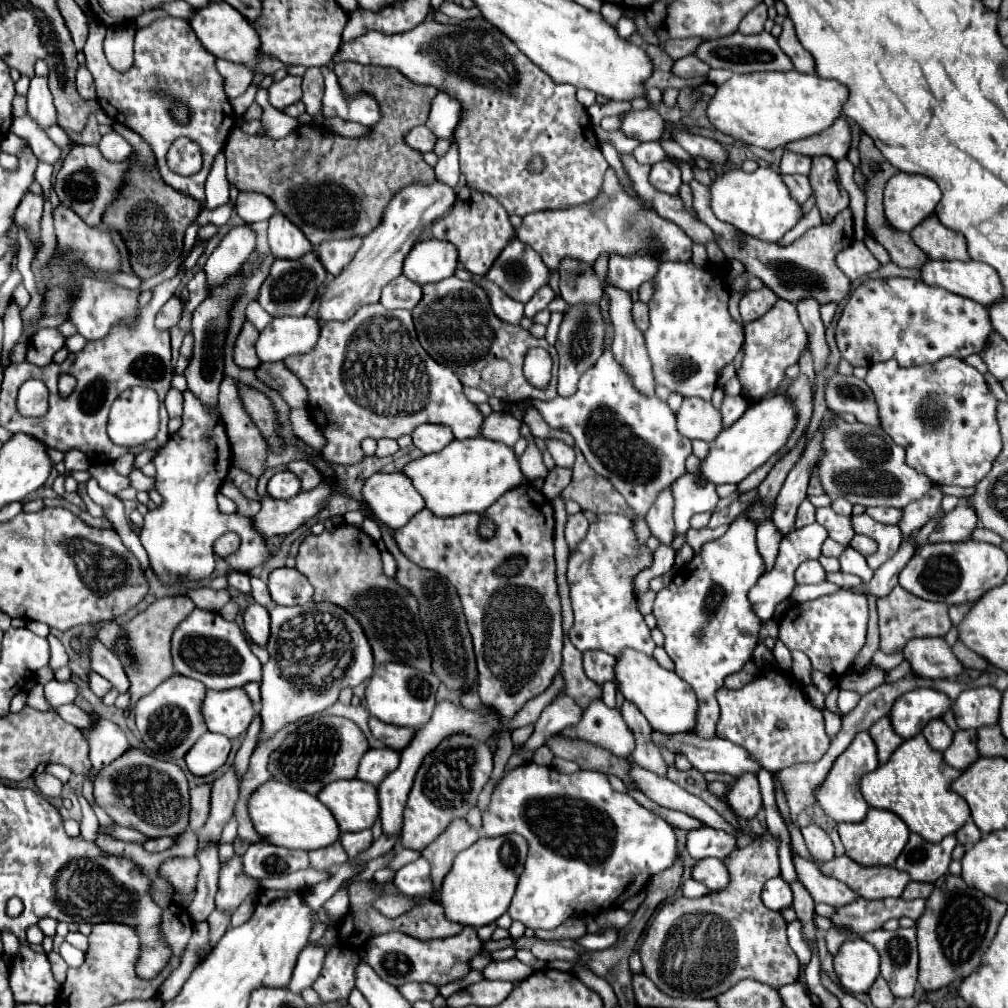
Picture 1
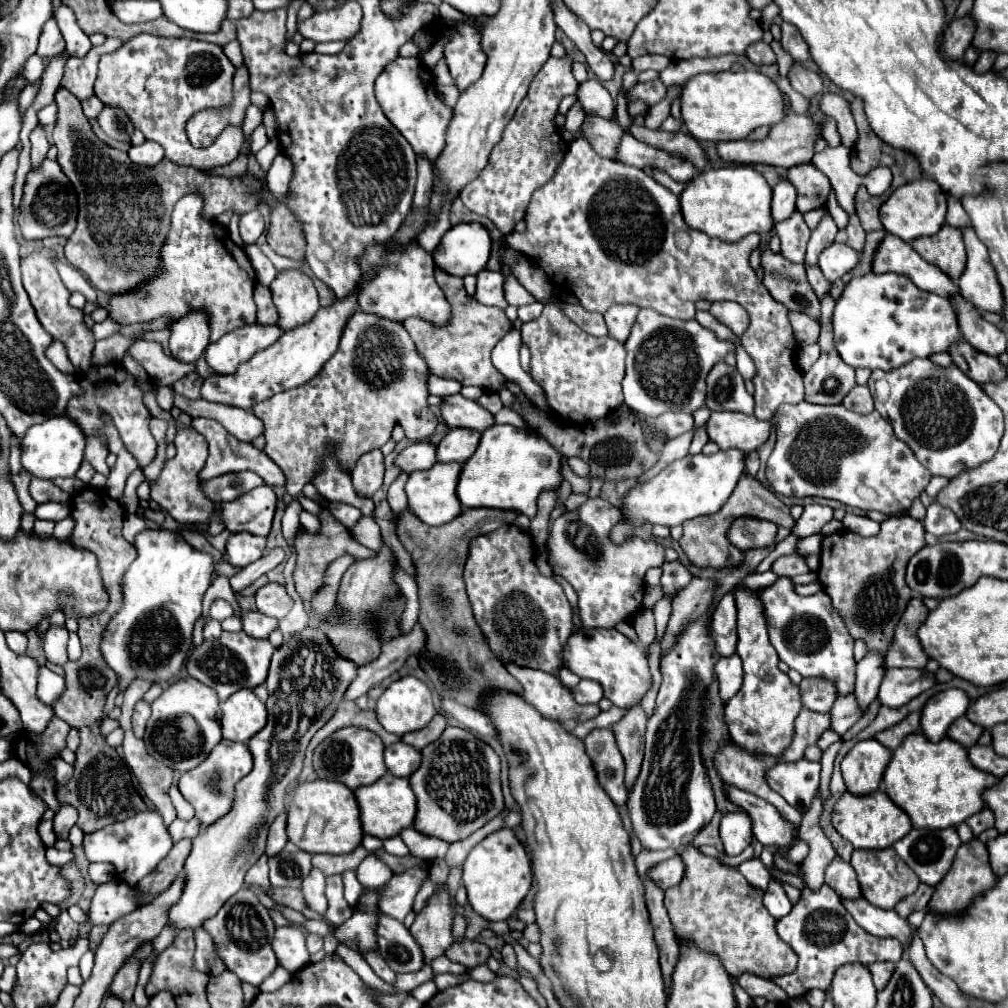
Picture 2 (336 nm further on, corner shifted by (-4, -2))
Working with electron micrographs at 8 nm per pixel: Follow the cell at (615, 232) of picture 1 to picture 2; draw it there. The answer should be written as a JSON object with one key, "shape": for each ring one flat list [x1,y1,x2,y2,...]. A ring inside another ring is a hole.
{"shape":[[583,136,569,144,555,176,535,190,525,212,525,222,525,232,511,232,505,236,509,246,527,254,527,258,543,268,555,286,567,286,589,312,605,314,613,304,637,304,639,308,651,308,669,318,691,320,695,318,697,300,733,300,741,304,751,318,741,342,757,366,757,376,753,378,755,416,759,420,771,420,771,414,781,404,798,404,804,400,803,375,795,364,798,344,787,318,787,308,773,300,749,264,749,254,761,244,759,234,749,234,731,244,687,228,679,214,679,198,671,190,657,184,639,168,599,158]]}

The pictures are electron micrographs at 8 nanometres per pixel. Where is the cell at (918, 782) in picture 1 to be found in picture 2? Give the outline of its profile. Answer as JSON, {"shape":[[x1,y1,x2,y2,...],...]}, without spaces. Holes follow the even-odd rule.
{"shape":[[911,734,903,740,883,776,883,790,909,814,913,828,949,828,965,822,971,814,985,808,981,794,995,784,997,778,993,774,971,766,967,748,951,738,933,744,923,734]]}

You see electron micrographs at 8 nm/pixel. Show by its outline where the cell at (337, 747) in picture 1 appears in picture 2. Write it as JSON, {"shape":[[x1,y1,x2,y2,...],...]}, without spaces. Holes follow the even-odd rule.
{"shape":[[343,728,317,746,313,754,315,772,319,774,319,778,335,780,349,786,351,790,357,790,359,786,377,782,377,778,387,772,387,766,383,762,383,750,383,742,375,732,363,728]]}

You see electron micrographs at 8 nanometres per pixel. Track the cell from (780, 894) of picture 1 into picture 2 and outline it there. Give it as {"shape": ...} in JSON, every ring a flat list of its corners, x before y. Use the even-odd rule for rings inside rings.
{"shape":[[777,880,769,882,769,888,763,894,763,904,771,912,771,916,777,918,777,920,783,918,783,916,787,916,787,912,791,910,791,902,789,902,785,890,781,888,781,884]]}

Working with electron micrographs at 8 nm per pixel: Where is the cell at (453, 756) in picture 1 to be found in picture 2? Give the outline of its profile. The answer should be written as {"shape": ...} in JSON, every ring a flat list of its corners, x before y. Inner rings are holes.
{"shape":[[449,726,439,740,421,750,423,762,409,782,417,796,413,828,445,842,457,842,479,830,505,810,501,792,501,760,495,750,463,728]]}

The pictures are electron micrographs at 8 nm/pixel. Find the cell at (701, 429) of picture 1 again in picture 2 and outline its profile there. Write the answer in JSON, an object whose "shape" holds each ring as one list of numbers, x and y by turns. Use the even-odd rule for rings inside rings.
{"shape":[[713,412,707,422,707,432,721,450,737,448,747,454,767,442,771,422,741,412]]}

